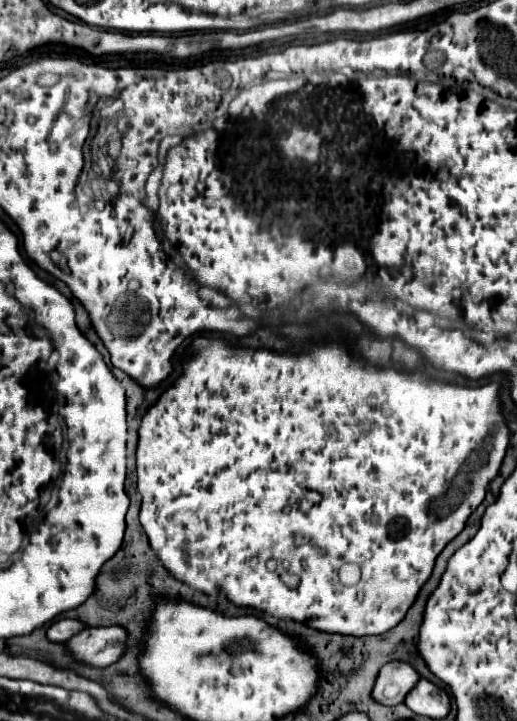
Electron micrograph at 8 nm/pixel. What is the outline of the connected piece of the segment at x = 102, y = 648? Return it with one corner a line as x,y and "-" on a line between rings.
87,627
67,641
69,651
83,663
95,667
109,667
117,663
127,651
127,629
113,627

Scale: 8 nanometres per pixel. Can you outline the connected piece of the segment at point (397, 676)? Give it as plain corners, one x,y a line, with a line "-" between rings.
391,661
377,675
373,685
373,699
381,705
399,705
417,681
419,673
409,663

